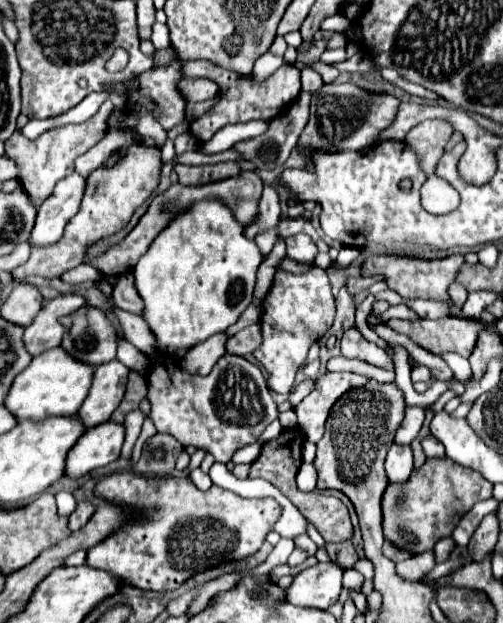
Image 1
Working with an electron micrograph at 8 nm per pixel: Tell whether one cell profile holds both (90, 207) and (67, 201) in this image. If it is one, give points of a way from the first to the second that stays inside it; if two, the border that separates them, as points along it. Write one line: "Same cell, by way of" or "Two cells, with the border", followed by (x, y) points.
Two cells, with the border (31, 248), (49, 247), (50, 245), (58, 244), (58, 241), (62, 239), (66, 223), (80, 208), (87, 178)

